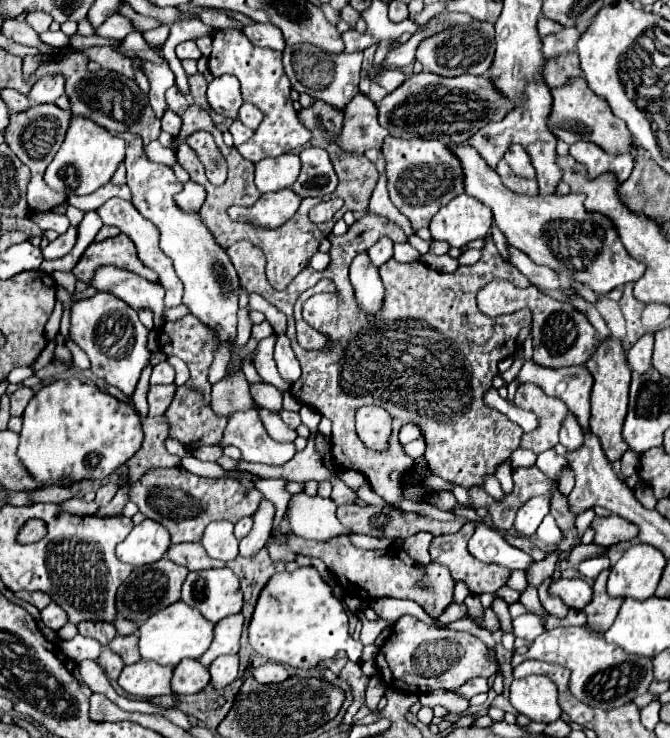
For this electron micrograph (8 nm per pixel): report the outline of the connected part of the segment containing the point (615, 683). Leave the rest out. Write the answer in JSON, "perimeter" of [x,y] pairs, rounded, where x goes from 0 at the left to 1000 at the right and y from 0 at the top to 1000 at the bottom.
{"perimeter":[[[834,848],[825,854],[813,854],[807,862],[796,867],[784,889],[852,905],[849,919],[852,943],[858,943],[870,954],[900,962],[924,959],[933,951],[942,951],[948,943],[960,940],[975,924],[972,892],[927,883],[927,878],[906,873],[891,856],[882,856],[876,848],[864,851]]]}

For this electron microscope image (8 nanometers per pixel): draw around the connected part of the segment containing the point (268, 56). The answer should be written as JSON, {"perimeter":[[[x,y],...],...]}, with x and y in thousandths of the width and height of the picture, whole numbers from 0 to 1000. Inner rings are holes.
{"perimeter":[[[324,41],[318,46],[318,70],[312,76],[309,89],[318,103],[327,103],[333,98],[354,103],[354,108],[360,111],[363,136],[384,144],[396,154],[396,160],[387,168],[387,173],[381,176],[378,187],[372,187],[366,195],[354,198],[354,203],[360,206],[363,214],[372,214],[375,220],[390,217],[381,211],[413,214],[419,209],[428,209],[437,201],[455,198],[464,190],[461,176],[452,173],[452,168],[446,168],[446,163],[443,163],[443,152],[440,152],[434,130],[431,130],[434,114],[431,114],[431,106],[425,103],[422,87],[419,87],[419,70],[410,70],[401,65],[381,65],[363,43]]]}

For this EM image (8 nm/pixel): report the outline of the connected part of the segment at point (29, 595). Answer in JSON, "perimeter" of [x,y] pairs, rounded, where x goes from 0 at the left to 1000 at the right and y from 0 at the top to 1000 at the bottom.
{"perimeter":[[[25,802],[22,805],[22,810],[31,810],[31,813],[37,813],[37,816],[43,816],[43,818],[49,818],[52,824],[58,824],[58,827],[64,827],[67,821],[73,821],[79,813],[76,813],[76,808],[73,805],[67,805],[67,802]]]}

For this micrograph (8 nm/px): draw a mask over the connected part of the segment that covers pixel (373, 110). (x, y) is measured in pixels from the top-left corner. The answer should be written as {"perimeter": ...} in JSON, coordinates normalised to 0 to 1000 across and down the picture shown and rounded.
{"perimeter":[[[536,125],[515,144],[515,163],[509,179],[503,184],[485,179],[485,173],[479,173],[479,179],[494,187],[509,203],[524,209],[542,209],[551,201],[569,203],[572,190],[575,184],[581,184],[581,179],[566,171],[563,154],[563,144],[554,138],[554,133]]]}

